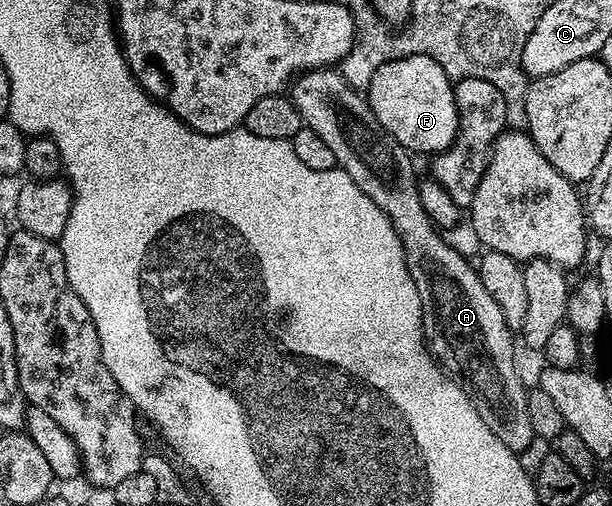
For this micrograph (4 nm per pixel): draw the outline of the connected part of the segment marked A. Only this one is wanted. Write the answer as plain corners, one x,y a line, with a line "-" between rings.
315,68
311,72
304,72
295,77
289,88
291,101
297,106
304,125
317,134
317,138
325,141
325,146
333,150
333,158
336,165
343,169
349,178
389,218
389,222
399,233
399,240
403,243
407,258
407,269
413,278
413,284
417,286
417,294
421,298
423,306
423,334
428,351
434,357
435,363
443,369
453,383
459,387
473,402
477,414
481,414
481,422
497,434
509,450
516,454
530,446
531,440
536,439
533,426
529,426
529,410
527,409
528,389
523,388
523,380
515,369
515,340
513,330
505,322
505,314
501,314
501,306
493,302
489,290
481,282
476,265
468,257
459,253
458,247
446,240
444,233
435,227
435,223
425,214
425,206
421,206
421,194
419,193
419,180
415,176
415,168
411,165
412,153
406,148
400,148
398,142
377,122
373,110
367,105
367,97
362,91
353,86
344,78
342,71
330,68

